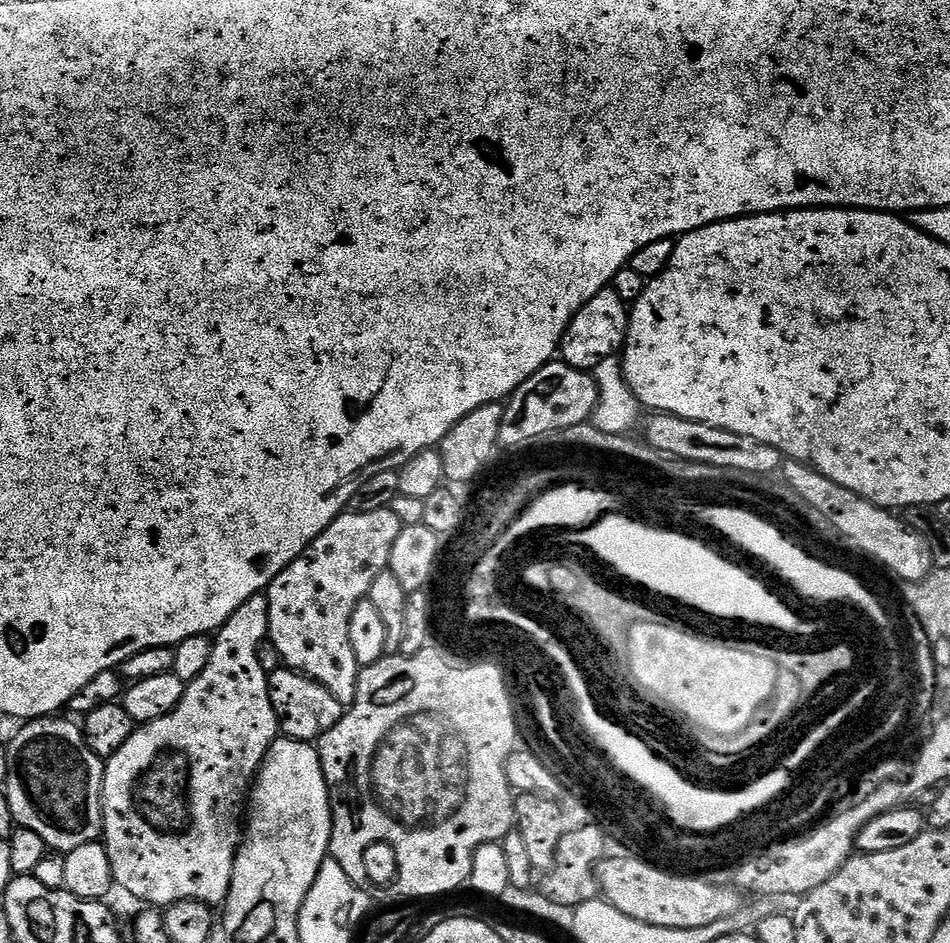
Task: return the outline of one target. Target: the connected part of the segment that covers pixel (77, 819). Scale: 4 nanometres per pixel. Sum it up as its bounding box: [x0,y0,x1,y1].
[6,718,105,854]

